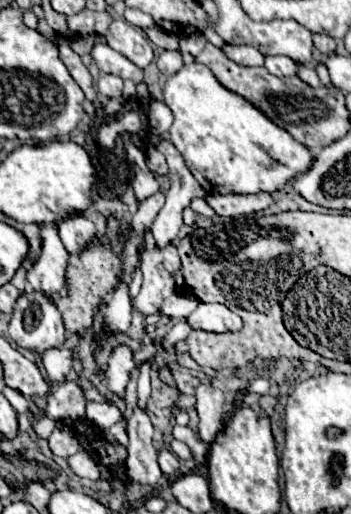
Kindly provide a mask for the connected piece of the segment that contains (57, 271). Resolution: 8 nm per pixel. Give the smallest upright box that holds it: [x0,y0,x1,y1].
[28,225,68,299]

